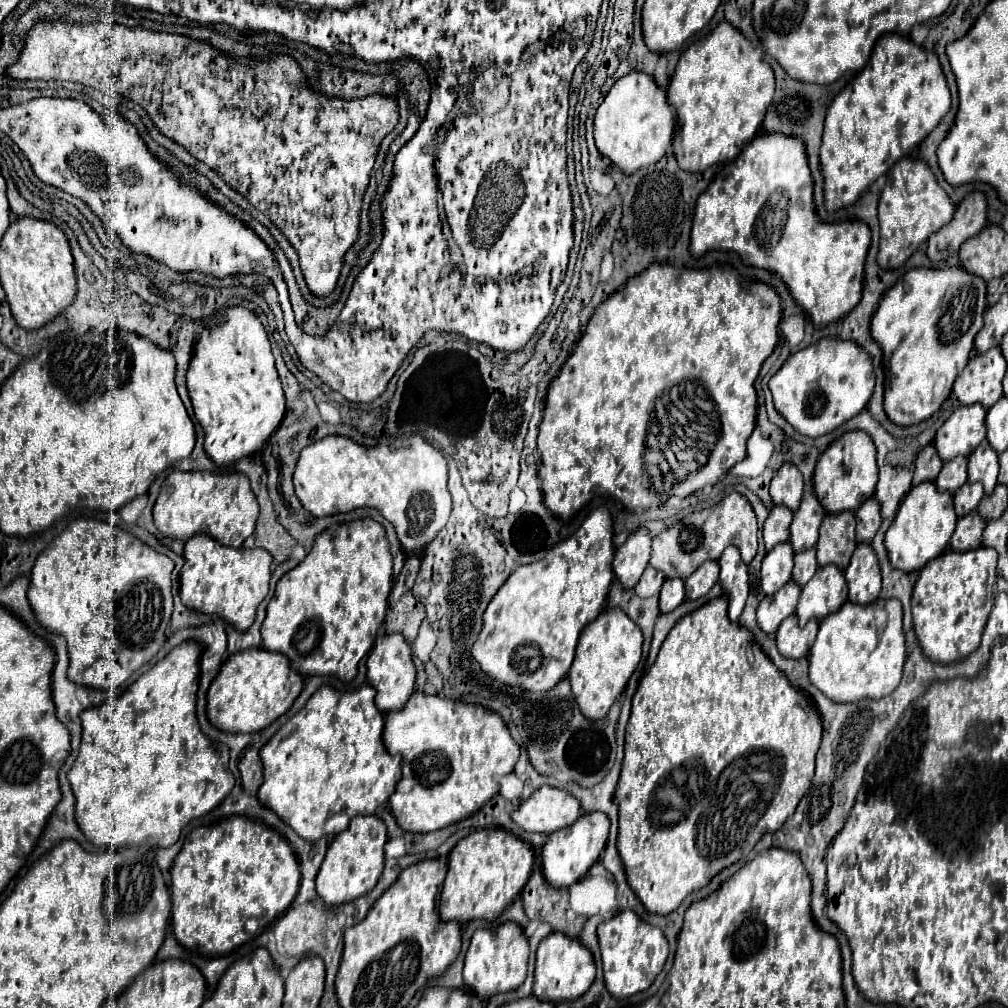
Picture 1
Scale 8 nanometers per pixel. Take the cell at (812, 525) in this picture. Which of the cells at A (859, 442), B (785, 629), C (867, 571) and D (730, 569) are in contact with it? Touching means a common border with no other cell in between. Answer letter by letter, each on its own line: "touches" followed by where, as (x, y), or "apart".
A: touches (819, 502)
B: apart
C: apart
D: apart

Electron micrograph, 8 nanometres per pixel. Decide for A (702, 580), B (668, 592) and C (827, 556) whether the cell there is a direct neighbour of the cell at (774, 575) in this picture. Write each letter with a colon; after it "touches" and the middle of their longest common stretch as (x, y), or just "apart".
A: apart
B: apart
C: apart

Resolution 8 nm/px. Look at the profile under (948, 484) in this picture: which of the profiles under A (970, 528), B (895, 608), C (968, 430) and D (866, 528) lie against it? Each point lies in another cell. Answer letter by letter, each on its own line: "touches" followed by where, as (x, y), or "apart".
A: apart
B: apart
C: touches (955, 457)
D: apart

